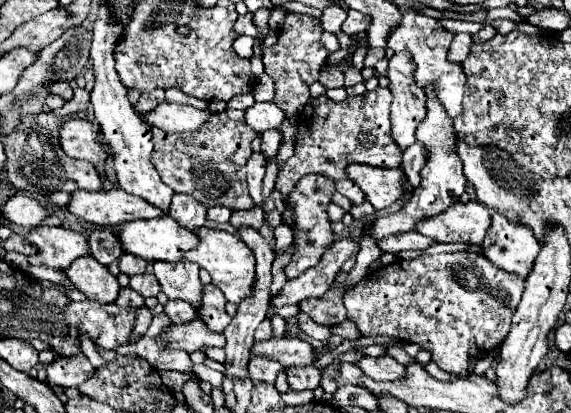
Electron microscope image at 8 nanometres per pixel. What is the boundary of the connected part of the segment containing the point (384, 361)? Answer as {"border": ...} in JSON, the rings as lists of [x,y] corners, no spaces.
{"border":[[[365,356],[363,360],[357,362],[357,366],[363,370],[365,376],[369,376],[377,382],[379,380],[393,382],[393,380],[403,380],[405,378],[405,366],[399,364],[397,360],[393,360],[391,356],[379,356],[379,358]]]}

